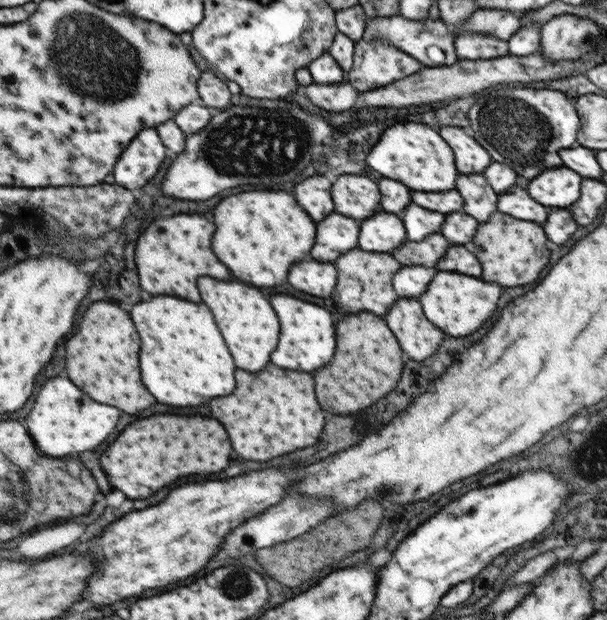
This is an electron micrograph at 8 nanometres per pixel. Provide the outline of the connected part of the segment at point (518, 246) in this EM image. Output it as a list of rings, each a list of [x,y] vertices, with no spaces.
[[[495,212],[493,218],[489,218],[489,222],[479,224],[473,240],[475,244],[473,254],[479,258],[483,266],[481,278],[485,282],[497,282],[501,286],[523,286],[533,282],[549,262],[549,250],[545,242],[547,236],[539,224]]]

